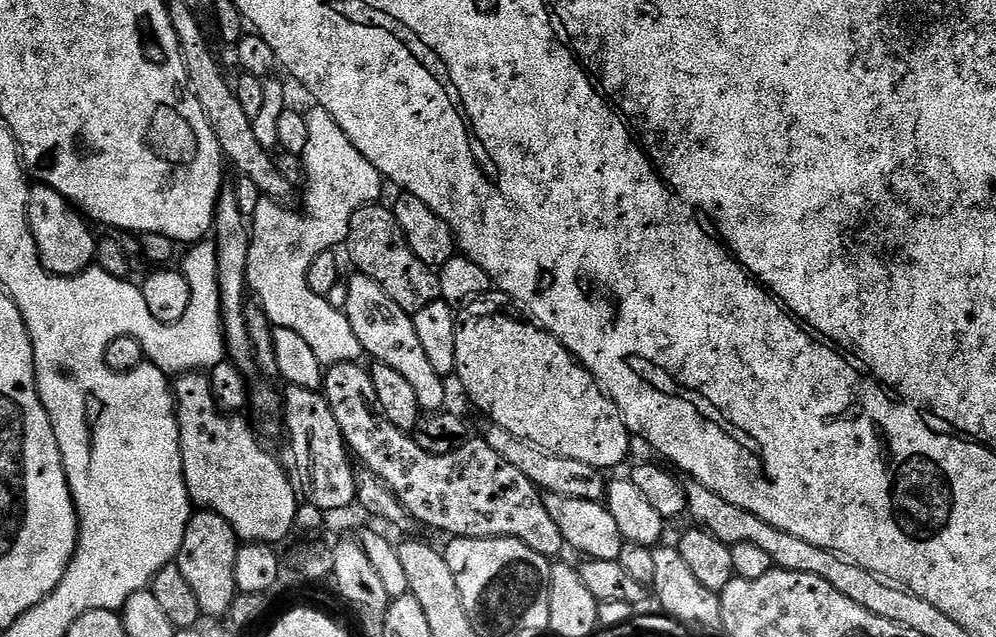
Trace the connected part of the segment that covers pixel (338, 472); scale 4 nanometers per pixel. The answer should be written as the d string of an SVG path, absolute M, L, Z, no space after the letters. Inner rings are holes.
M288 386L282 392L284 398L283 427L292 443L292 456L296 459L296 468L300 471L300 480L312 491L311 503L326 514L340 512L343 508L356 504L357 473L352 473L353 457L348 444L338 430L334 419L334 410L326 402L323 391L302 386Z

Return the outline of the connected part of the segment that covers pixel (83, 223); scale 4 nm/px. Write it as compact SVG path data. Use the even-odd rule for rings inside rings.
M39 182L29 187L27 224L34 238L40 265L52 276L76 276L91 267L95 261L97 237L94 238L87 221L73 208L73 205L52 187Z

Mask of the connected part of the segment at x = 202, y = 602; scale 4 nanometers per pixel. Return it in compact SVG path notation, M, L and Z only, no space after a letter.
M207 510L193 511L190 522L186 526L186 534L182 538L180 553L176 555L175 563L182 570L187 584L198 597L198 606L205 617L227 617L230 606L237 596L234 582L234 558L238 547L238 537L226 522L216 512Z

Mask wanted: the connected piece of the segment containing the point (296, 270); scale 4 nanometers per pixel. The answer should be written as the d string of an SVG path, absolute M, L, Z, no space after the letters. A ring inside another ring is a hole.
M312 106L306 112L306 131L310 133L310 139L306 141L306 150L302 157L304 162L304 212L295 212L281 201L267 198L257 199L256 209L250 212L250 239L248 242L248 270L246 284L254 295L255 303L260 304L269 318L273 328L285 328L294 330L305 339L310 350L317 355L320 364L332 367L342 362L357 363L364 356L364 351L358 338L354 335L354 329L344 317L341 309L330 306L327 296L314 294L306 282L306 274L310 270L310 262L318 258L318 254L339 249L348 239L350 230L350 218L359 208L365 208L367 204L377 203L384 192L386 181L380 175L380 171L364 157L346 138L342 126L334 122L334 118L327 110L319 106Z

